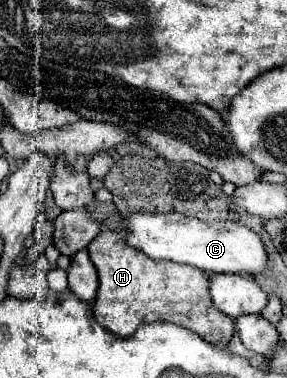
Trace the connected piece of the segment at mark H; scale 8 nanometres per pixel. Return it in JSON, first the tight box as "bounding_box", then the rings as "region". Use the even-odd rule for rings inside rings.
{"bounding_box":[87,230,235,348],"region":[[[103,230],[87,246],[91,262],[99,272],[99,294],[93,302],[97,322],[105,330],[123,338],[131,336],[139,324],[157,320],[173,322],[197,332],[209,344],[227,348],[235,332],[235,322],[213,306],[209,298],[209,274],[167,260],[151,260],[125,240],[125,230]]]}

